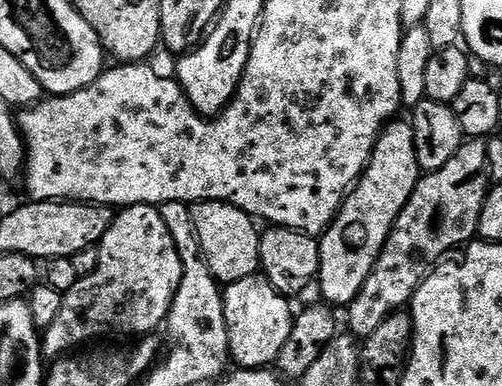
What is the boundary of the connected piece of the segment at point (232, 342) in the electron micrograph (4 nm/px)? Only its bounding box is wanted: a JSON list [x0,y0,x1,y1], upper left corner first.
[224,274,295,369]

